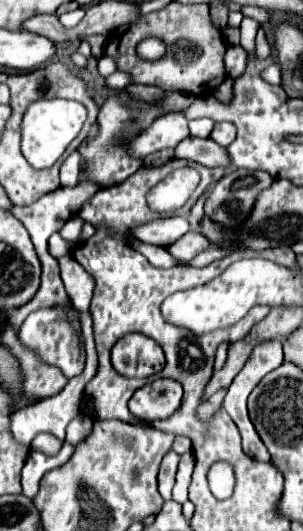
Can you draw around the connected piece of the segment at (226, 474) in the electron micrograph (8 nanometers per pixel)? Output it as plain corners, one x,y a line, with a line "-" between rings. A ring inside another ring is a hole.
226,462
215,463
208,472
209,488
217,499
225,499
232,495
236,483
234,470

